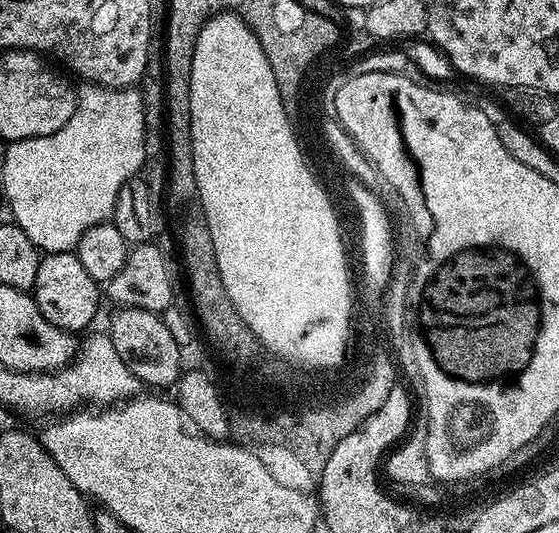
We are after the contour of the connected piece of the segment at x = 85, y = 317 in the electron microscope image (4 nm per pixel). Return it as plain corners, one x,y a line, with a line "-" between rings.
76,252
46,253
39,263
39,271
35,275
35,283
31,290
33,301
39,307
43,319
55,323
60,329
68,329
77,333
85,329
97,317
97,308
103,301
103,293
99,283
87,275
83,263
79,263

